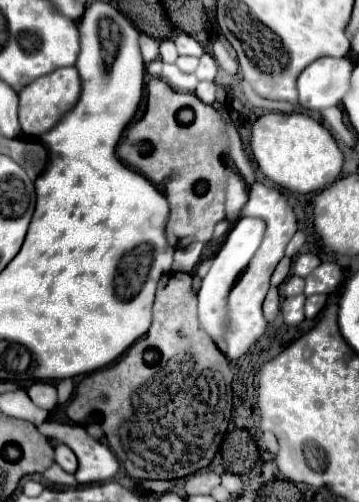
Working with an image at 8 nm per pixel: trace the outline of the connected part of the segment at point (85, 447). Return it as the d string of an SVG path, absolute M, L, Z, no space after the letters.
M46 421L38 429L50 439L58 439L66 443L74 451L74 455L78 457L78 469L74 477L80 485L102 483L118 473L120 463L116 455L104 443L90 437L82 425Z

